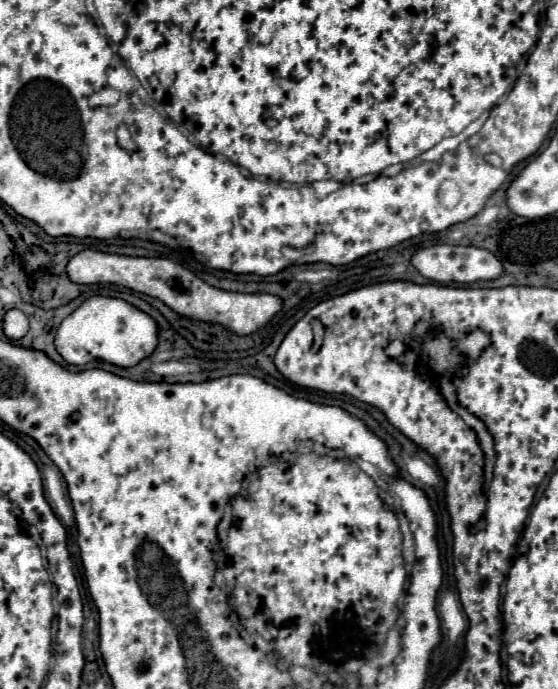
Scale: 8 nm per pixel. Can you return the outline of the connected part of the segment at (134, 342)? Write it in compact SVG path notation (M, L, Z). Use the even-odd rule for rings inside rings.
M92 296L84 300L70 316L62 320L56 332L56 350L62 354L62 358L68 364L76 364L76 366L84 366L86 362L92 362L92 360L104 360L114 366L130 368L140 364L144 358L148 358L156 350L156 344L158 344L158 322L146 312L132 306L130 302L122 298L110 298L110 296Z

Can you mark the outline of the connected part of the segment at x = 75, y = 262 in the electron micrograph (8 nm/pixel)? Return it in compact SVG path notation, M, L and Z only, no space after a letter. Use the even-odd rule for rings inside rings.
M84 250L70 258L66 266L66 274L76 284L106 284L108 282L108 284L120 284L120 286L132 288L136 292L162 300L180 316L212 322L212 324L222 324L238 336L248 336L258 332L282 310L282 298L274 294L238 294L238 292L218 290L206 284L204 280L200 280L196 274L192 274L184 266L166 258L132 258L132 256Z

